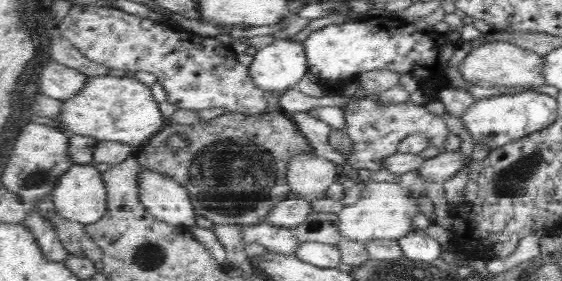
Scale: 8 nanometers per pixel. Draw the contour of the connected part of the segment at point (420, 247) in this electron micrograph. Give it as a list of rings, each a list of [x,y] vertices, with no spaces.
[[[410,231],[398,242],[406,258],[414,261],[432,262],[442,255],[442,245],[424,231]]]

